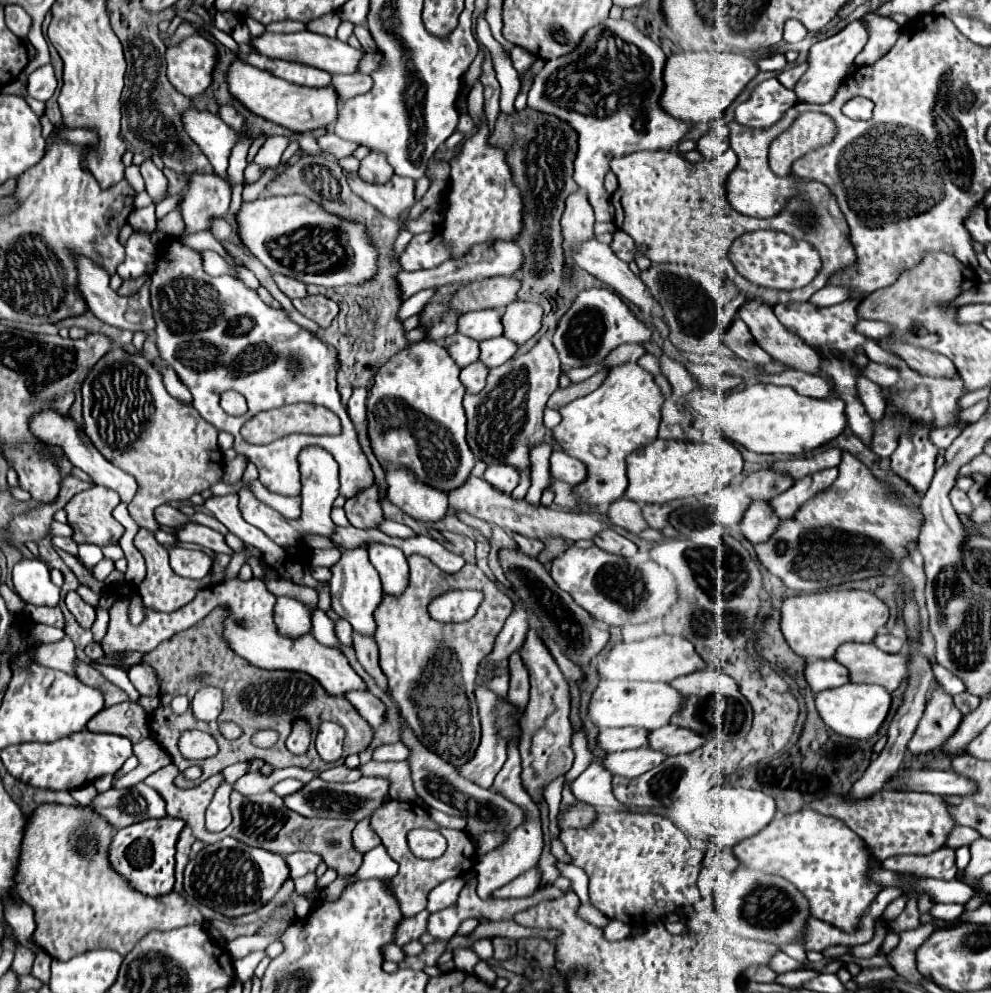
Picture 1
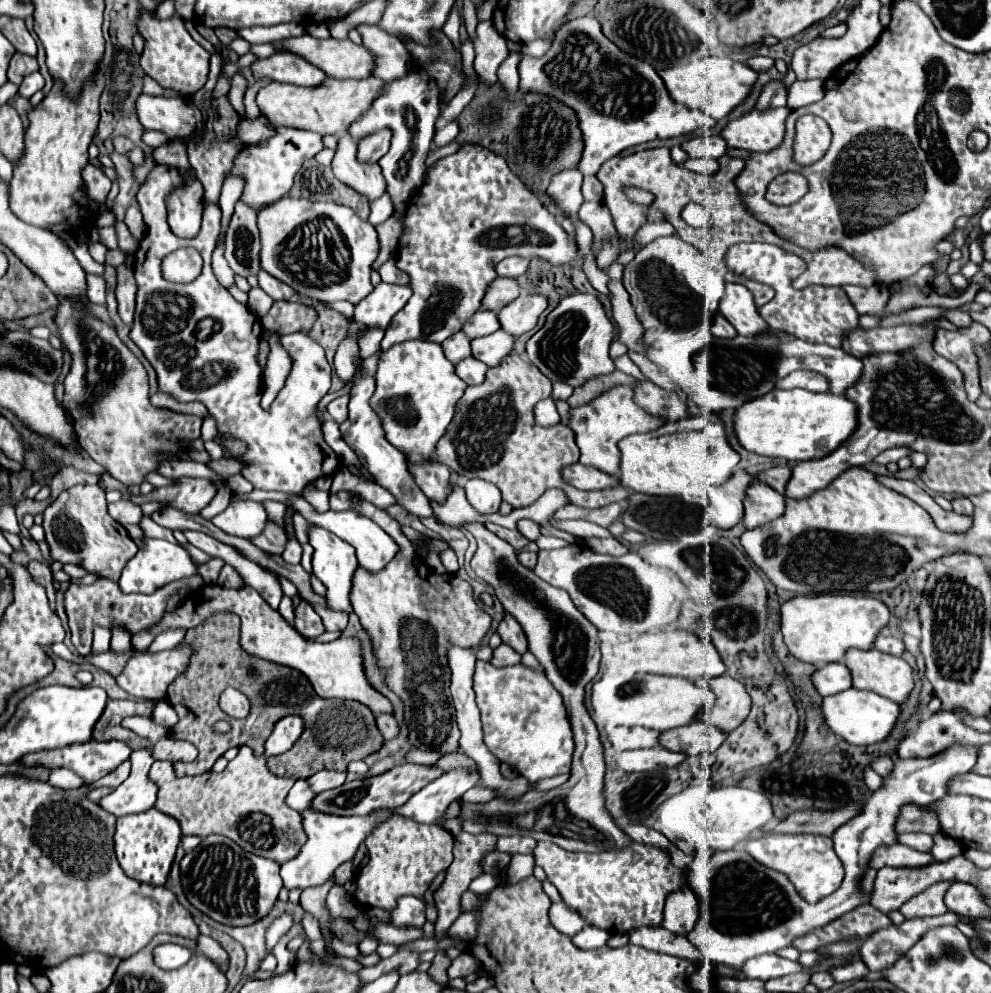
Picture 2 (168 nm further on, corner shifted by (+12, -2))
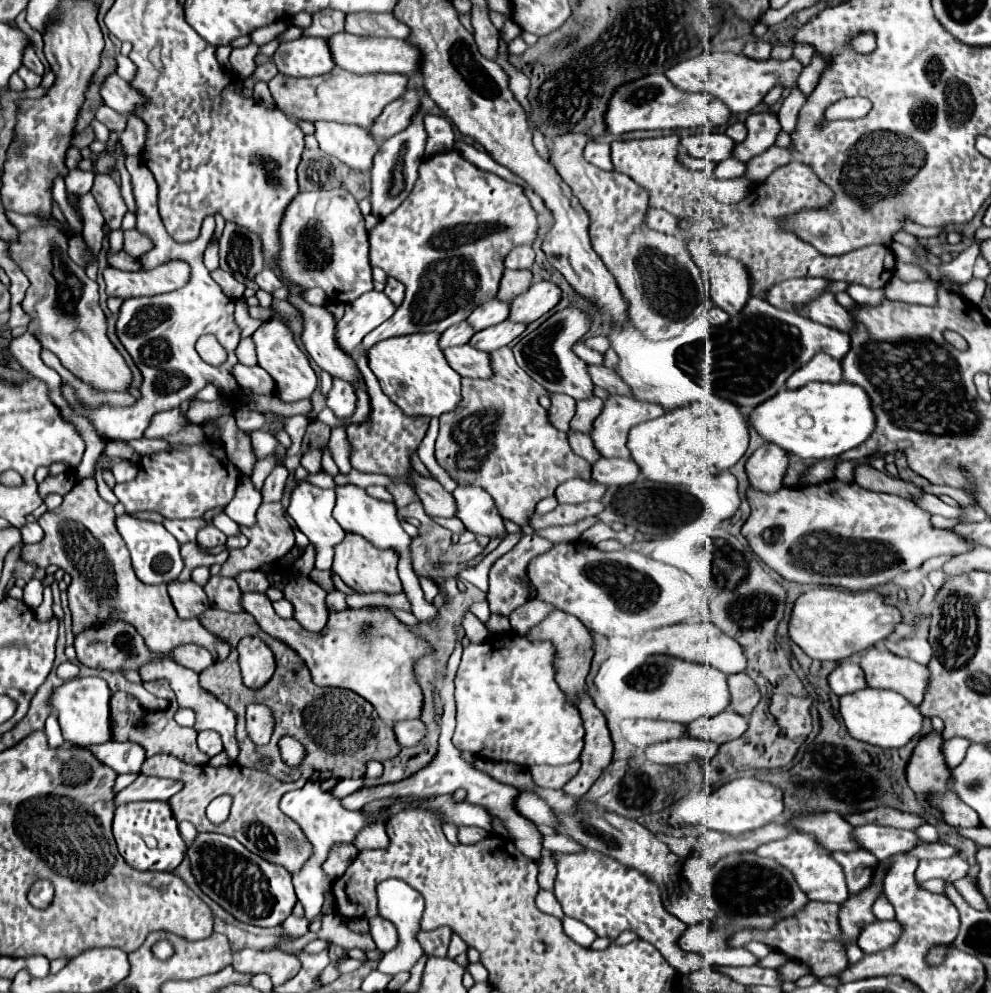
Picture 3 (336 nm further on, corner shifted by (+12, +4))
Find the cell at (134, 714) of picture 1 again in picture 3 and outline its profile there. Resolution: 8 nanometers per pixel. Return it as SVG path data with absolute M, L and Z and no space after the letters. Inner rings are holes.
M157 680L147 682L147 690L153 692L159 698L167 700L167 710L145 710L139 700L127 692L113 692L111 694L111 726L113 726L113 740L117 742L137 742L147 750L147 756L155 754L173 754L189 764L207 764L209 758L197 748L197 730L195 728L183 728L179 726L173 716L179 710L179 704L175 700L175 692L171 690L169 682Z

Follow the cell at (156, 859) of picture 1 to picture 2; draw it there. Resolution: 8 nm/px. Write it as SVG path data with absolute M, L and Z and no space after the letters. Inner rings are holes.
M155 808L141 814L129 814L129 816L117 818L117 830L113 838L115 838L115 854L119 860L119 866L129 878L151 886L165 884L167 874L171 870L171 862L175 858L175 850L181 840L181 828L177 820L173 820L167 814L161 814Z

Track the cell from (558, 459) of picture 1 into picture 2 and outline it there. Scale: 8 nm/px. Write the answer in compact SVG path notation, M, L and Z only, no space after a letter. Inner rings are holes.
M579 462L561 468L561 476L567 484L573 484L579 490L603 490L603 488L617 484L617 478L613 478L605 472L599 472L597 468L583 466Z

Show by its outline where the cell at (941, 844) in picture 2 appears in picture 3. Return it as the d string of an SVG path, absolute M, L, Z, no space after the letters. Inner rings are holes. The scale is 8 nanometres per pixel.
M923 824L919 826L919 830L915 832L923 842L939 842L939 834L937 834L937 828L931 826L931 824Z

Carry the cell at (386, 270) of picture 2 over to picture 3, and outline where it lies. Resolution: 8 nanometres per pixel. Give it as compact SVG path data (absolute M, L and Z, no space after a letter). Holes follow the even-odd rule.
M389 278L389 280L387 280L387 286L385 286L385 294L387 294L387 298L391 298L391 302L393 302L395 306L399 306L399 304L403 302L405 286L403 286L399 280Z

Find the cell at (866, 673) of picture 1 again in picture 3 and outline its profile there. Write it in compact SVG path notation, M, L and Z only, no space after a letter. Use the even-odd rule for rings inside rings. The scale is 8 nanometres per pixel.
M871 648L861 656L861 668L871 688L895 690L903 694L913 706L921 706L929 686L927 666L913 662L911 658L895 656L887 650L881 652Z

